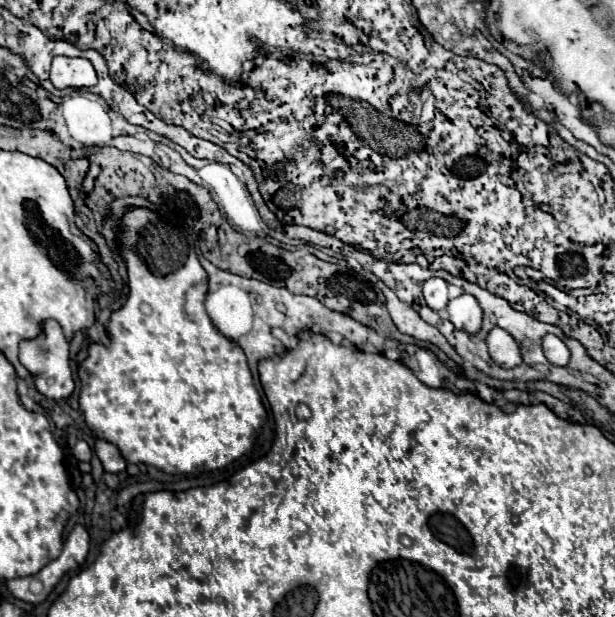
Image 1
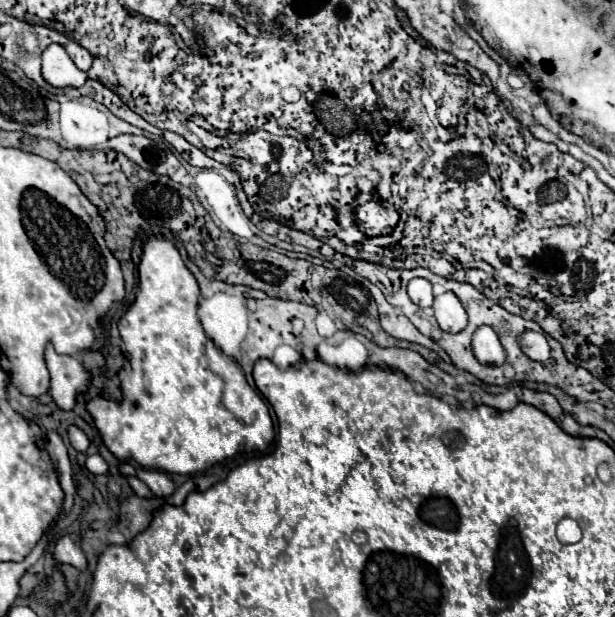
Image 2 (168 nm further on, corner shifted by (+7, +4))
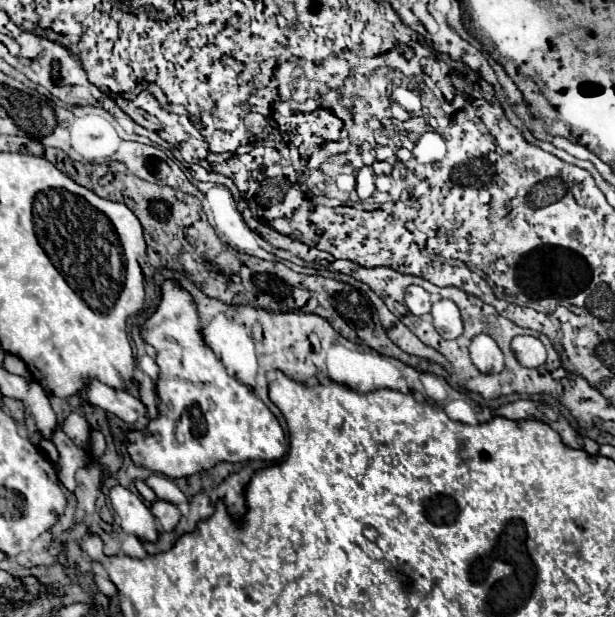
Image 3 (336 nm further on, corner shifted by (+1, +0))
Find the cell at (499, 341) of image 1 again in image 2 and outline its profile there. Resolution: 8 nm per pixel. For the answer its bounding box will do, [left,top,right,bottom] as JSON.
[472,326,506,366]

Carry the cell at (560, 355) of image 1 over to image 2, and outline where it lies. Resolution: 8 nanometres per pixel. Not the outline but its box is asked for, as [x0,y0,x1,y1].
[520,332,552,362]

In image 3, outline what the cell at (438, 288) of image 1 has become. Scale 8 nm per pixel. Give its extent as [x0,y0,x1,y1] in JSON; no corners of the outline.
[404,286,430,316]

